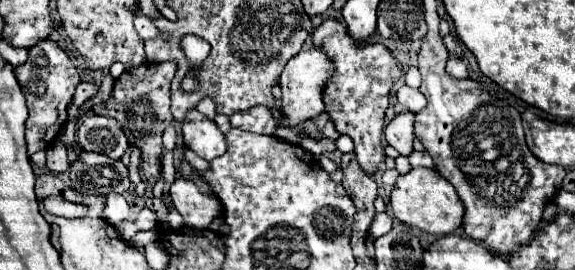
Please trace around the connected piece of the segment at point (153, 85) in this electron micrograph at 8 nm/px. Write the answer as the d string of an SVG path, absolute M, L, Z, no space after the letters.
M163 62L163 64L141 64L139 68L127 70L117 78L113 96L105 104L93 106L95 114L101 116L113 116L117 122L121 122L121 128L127 134L127 140L131 144L137 144L143 152L141 156L141 172L149 184L155 184L159 180L159 156L163 150L161 144L161 134L163 130L173 122L171 120L171 100L169 100L169 86L171 78L175 74L175 64L173 62Z

